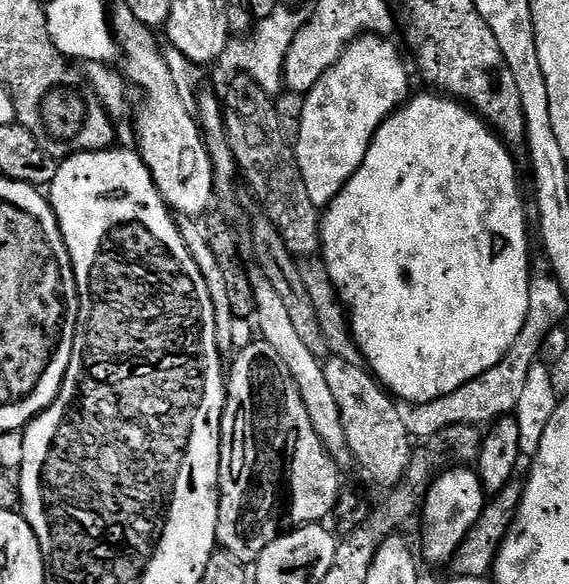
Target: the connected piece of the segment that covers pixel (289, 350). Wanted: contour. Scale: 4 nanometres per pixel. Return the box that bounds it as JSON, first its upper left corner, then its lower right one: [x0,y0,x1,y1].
[250,274,353,466]

